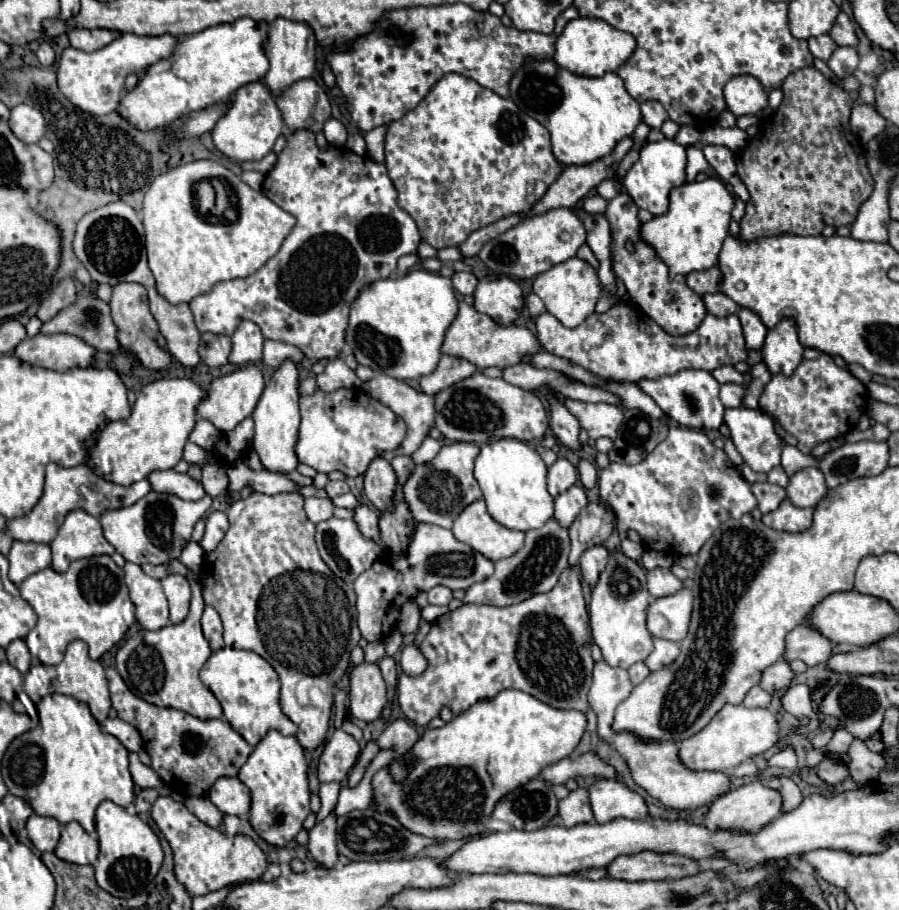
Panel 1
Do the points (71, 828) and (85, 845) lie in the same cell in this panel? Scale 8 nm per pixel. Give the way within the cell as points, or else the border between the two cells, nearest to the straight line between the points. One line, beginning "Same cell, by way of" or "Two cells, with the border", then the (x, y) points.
Same cell, by way of (77, 838)

